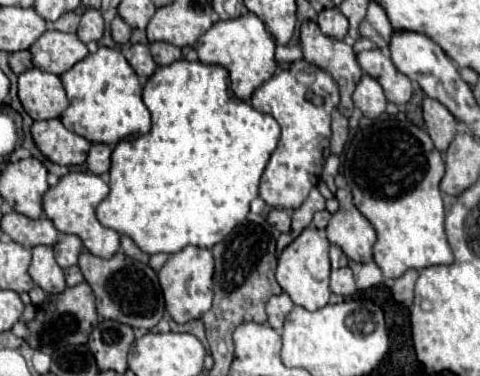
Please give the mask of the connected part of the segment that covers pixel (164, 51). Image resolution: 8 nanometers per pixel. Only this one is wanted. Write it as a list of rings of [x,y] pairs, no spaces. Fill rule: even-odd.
[[[163,41],[151,43],[151,53],[153,53],[157,65],[169,65],[171,61],[181,59],[181,49],[171,43],[163,43]]]

